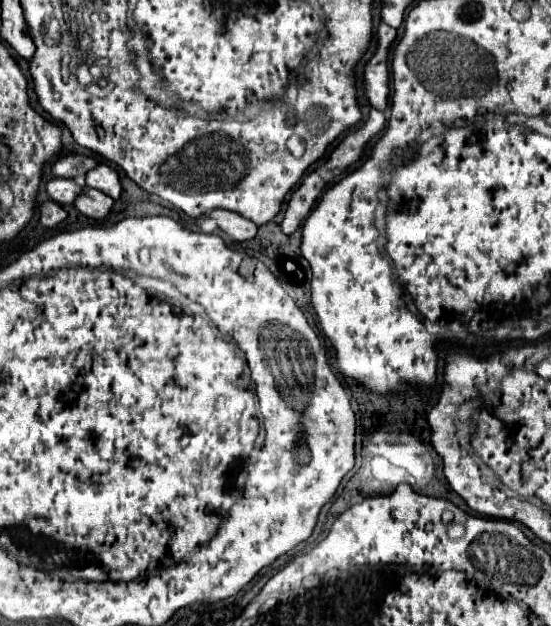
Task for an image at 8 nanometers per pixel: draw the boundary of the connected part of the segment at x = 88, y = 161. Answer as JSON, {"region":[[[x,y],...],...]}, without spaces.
{"region":[[[66,155],[62,159],[58,159],[52,165],[52,173],[56,177],[66,177],[66,179],[76,179],[76,177],[84,177],[98,161],[92,157],[84,157],[84,155]]]}

